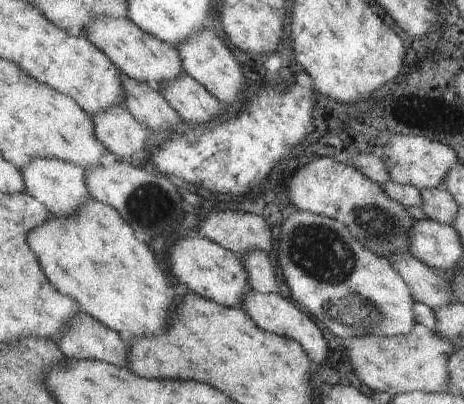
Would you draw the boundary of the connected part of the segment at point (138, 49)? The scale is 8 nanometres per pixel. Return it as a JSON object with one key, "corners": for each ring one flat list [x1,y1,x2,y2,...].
{"corners":[[95,18,93,26,89,26,89,30,85,30,83,35,116,63,124,72,124,76,129,76,137,82,156,86,185,74,179,50,125,18]]}

